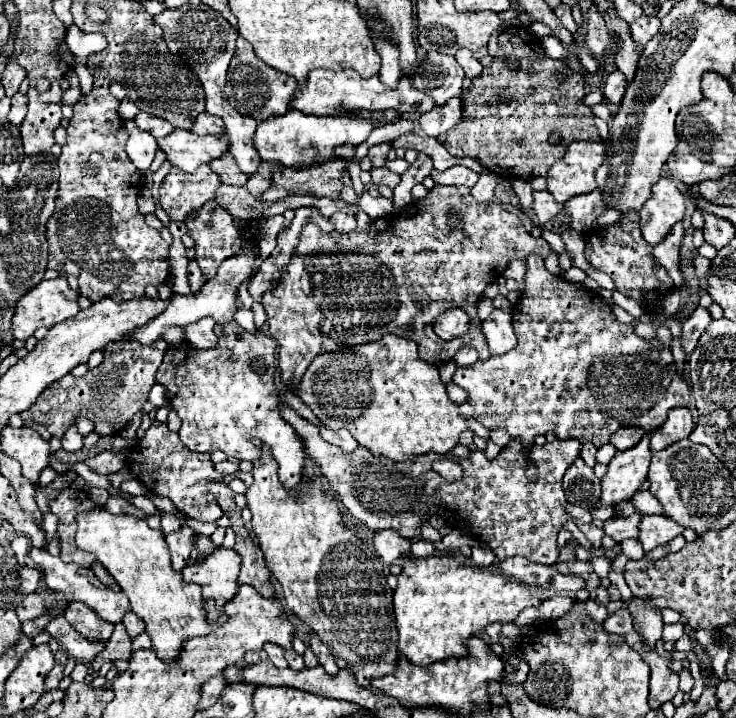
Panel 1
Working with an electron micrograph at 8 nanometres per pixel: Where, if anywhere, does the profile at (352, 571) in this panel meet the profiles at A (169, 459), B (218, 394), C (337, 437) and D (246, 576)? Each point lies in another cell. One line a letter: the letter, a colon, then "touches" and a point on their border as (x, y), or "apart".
A: apart
B: touches (276, 469)
C: apart
D: touches (268, 569)

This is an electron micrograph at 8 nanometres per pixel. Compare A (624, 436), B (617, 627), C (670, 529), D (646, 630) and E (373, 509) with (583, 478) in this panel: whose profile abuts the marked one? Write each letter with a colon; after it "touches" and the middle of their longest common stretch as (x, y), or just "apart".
A: apart
B: apart
C: apart
D: apart
E: touches (562, 479)

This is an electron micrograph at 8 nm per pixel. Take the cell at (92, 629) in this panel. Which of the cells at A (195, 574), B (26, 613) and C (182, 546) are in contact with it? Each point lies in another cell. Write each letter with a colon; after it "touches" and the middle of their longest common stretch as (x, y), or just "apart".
A: apart
B: apart
C: apart

